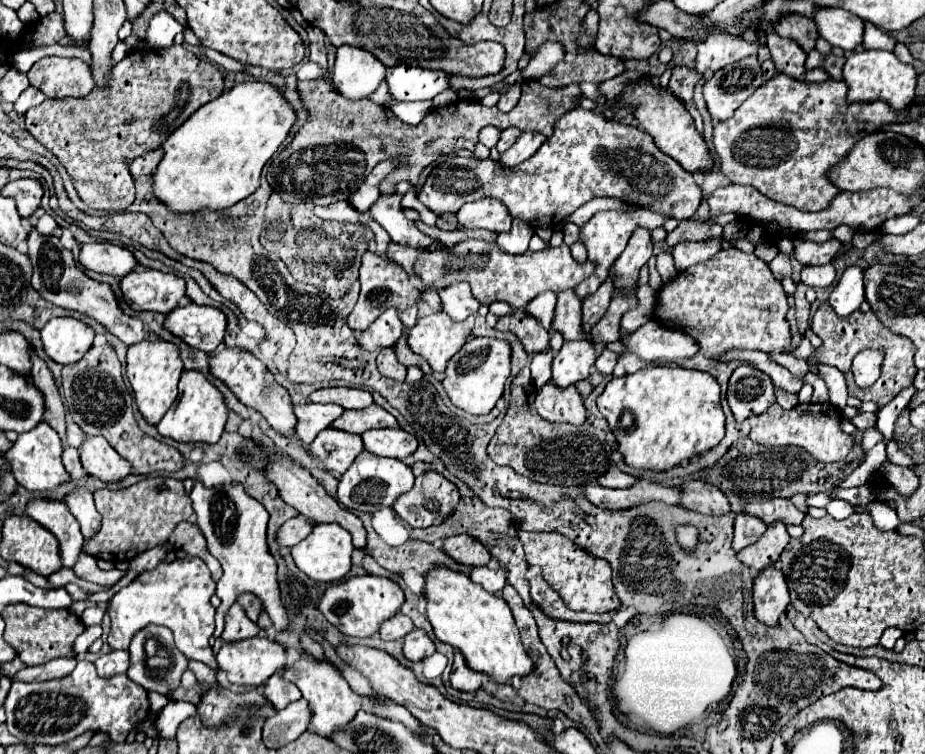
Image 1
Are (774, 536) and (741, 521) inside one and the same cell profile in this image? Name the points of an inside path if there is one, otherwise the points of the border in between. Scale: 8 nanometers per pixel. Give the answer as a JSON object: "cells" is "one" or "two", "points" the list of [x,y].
{"cells":"two","points":[[737,553],[744,551],[744,548],[747,548],[748,546],[750,546],[750,544],[755,544],[764,535],[764,532],[766,532],[767,525]]}

